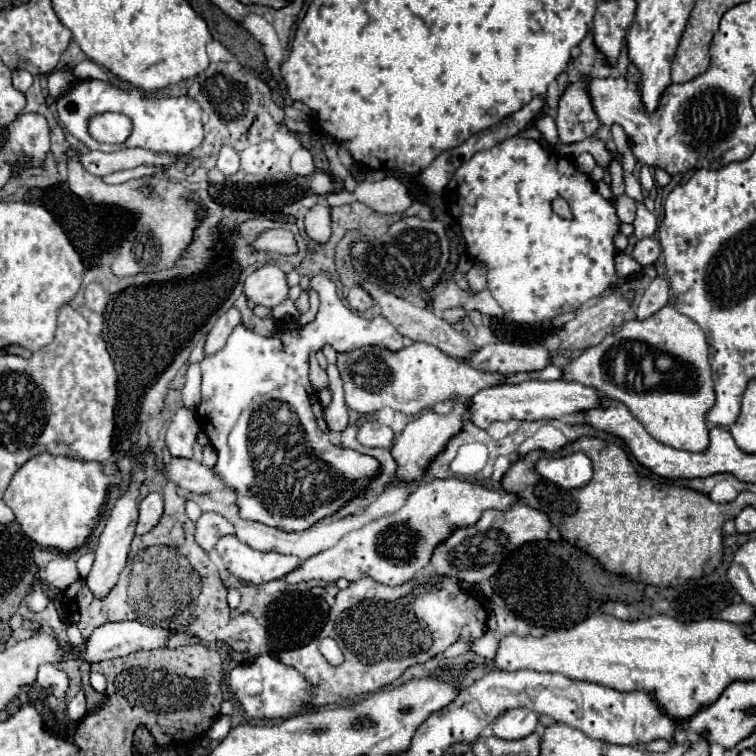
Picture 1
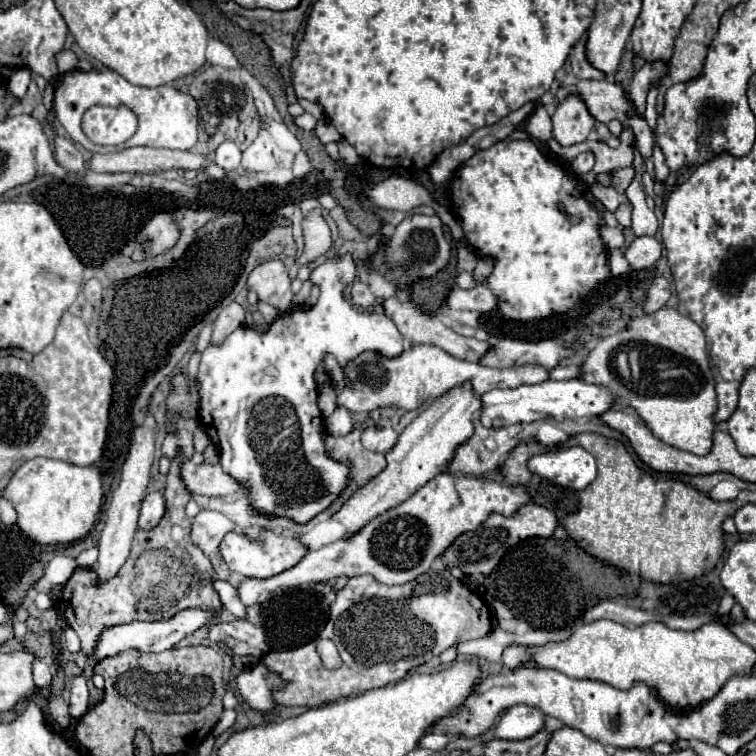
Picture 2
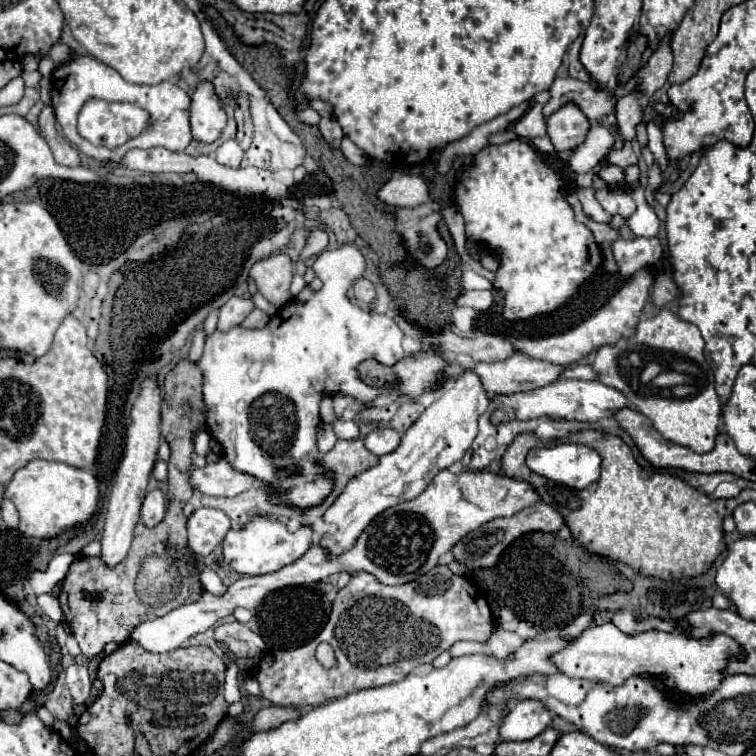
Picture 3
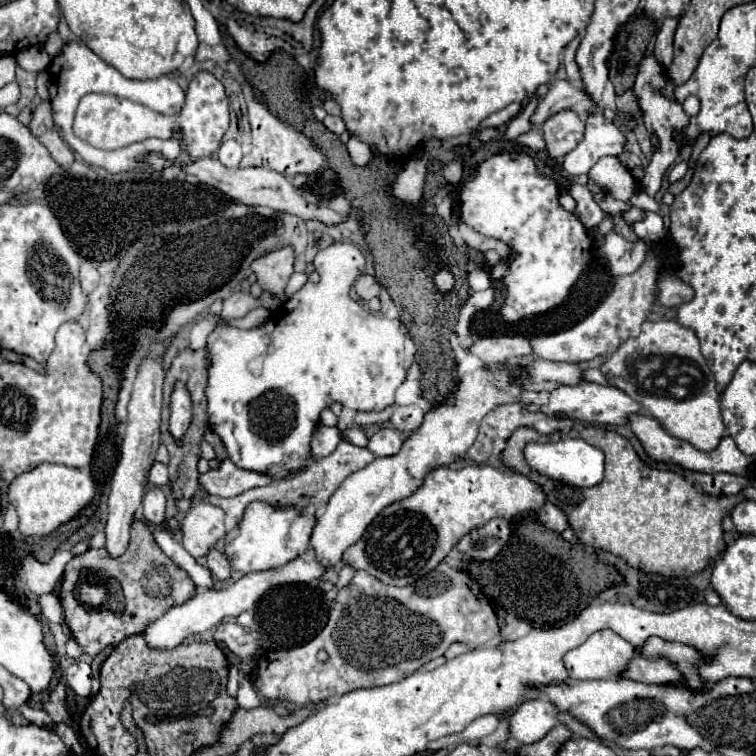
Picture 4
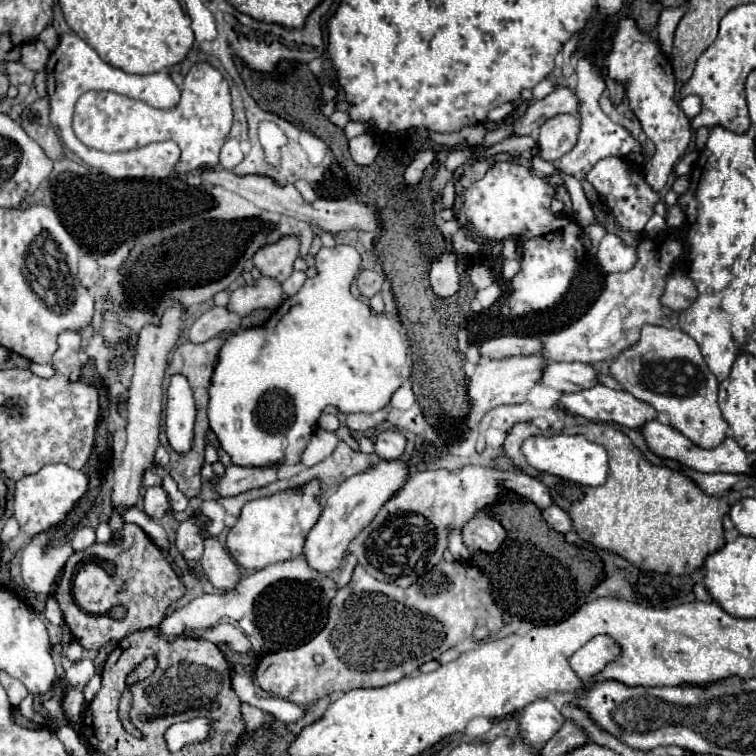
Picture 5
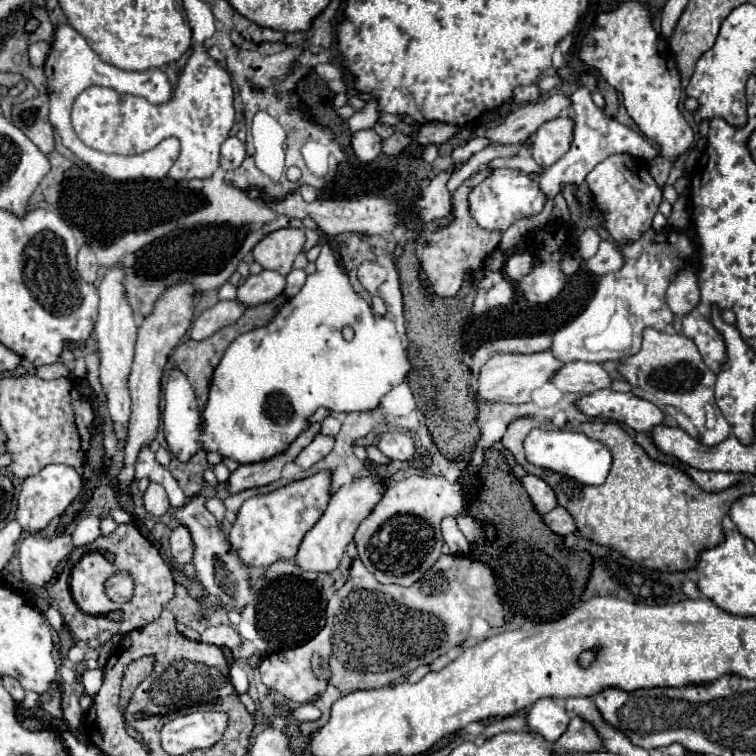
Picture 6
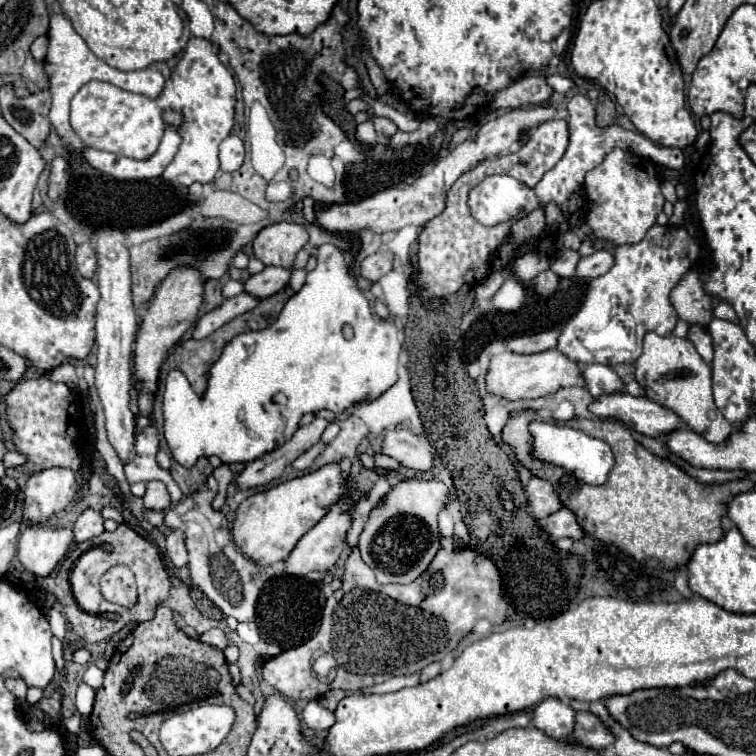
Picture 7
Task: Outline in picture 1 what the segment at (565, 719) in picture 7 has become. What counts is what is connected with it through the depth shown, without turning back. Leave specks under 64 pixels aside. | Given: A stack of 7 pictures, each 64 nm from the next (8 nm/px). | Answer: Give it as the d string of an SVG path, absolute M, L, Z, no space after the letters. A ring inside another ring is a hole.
M514 708L504 712L492 724L492 734L504 740L520 740L530 736L538 726L538 714L526 708Z

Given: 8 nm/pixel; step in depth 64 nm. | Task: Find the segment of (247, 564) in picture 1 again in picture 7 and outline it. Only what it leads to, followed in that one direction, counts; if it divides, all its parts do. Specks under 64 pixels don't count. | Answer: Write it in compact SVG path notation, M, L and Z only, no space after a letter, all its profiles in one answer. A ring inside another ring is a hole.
M326 464L324 468L316 470L316 472L308 472L300 478L288 480L284 484L278 484L266 492L254 494L250 498L246 498L240 508L236 510L236 518L232 524L232 538L234 544L238 546L238 550L250 558L256 566L272 566L274 562L282 562L288 558L288 554L294 550L296 542L314 526L318 524L318 520L328 512L328 508L348 490L348 484L344 482L342 474L340 474L340 466L338 464Z

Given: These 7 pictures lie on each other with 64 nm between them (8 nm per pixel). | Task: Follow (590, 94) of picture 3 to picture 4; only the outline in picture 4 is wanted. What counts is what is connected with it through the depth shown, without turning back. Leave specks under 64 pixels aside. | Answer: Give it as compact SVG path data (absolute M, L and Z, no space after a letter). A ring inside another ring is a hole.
M554 80L550 84L548 94L538 104L538 108L532 116L532 124L542 126L552 114L556 114L560 110L574 110L574 112L578 112L580 118L586 118L594 106L596 106L596 102L582 88L572 86L568 80Z

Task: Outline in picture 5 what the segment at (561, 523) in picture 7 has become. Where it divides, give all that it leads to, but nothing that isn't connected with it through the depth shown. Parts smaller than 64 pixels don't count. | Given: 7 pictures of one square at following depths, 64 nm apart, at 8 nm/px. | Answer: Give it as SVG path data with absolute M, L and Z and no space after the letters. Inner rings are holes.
M556 504L548 506L546 510L542 510L542 516L548 522L548 526L554 528L556 532L560 532L560 534L566 534L568 530L572 530L572 522L570 522L568 514L560 506L556 506Z

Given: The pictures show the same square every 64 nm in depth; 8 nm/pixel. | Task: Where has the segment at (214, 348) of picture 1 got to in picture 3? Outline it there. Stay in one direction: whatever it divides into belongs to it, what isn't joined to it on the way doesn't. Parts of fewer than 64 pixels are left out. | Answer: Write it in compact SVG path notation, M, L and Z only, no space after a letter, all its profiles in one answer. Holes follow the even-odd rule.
M234 296L232 300L228 300L228 304L224 304L224 308L218 314L218 330L220 332L228 332L234 326L240 326L242 320L254 310L254 302L250 298L238 298Z

